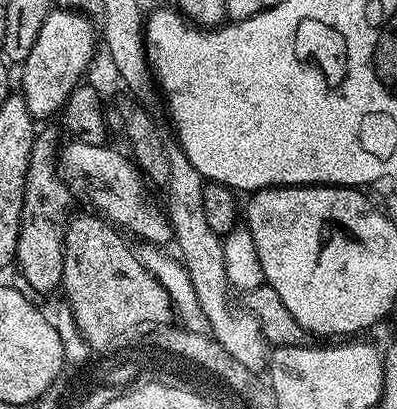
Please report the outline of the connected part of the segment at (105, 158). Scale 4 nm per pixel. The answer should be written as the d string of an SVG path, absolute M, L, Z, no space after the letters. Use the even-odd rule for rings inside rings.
M74 140L68 143L67 147L64 145L58 151L57 169L59 177L71 189L76 199L84 198L85 201L92 202L96 206L92 207L112 226L128 235L136 234L143 238L139 240L144 243L164 244L163 242L172 241L170 222L162 209L154 210L151 207L151 202L147 199L148 183L126 153L118 154L117 151L110 150L110 145L107 144L94 146Z

